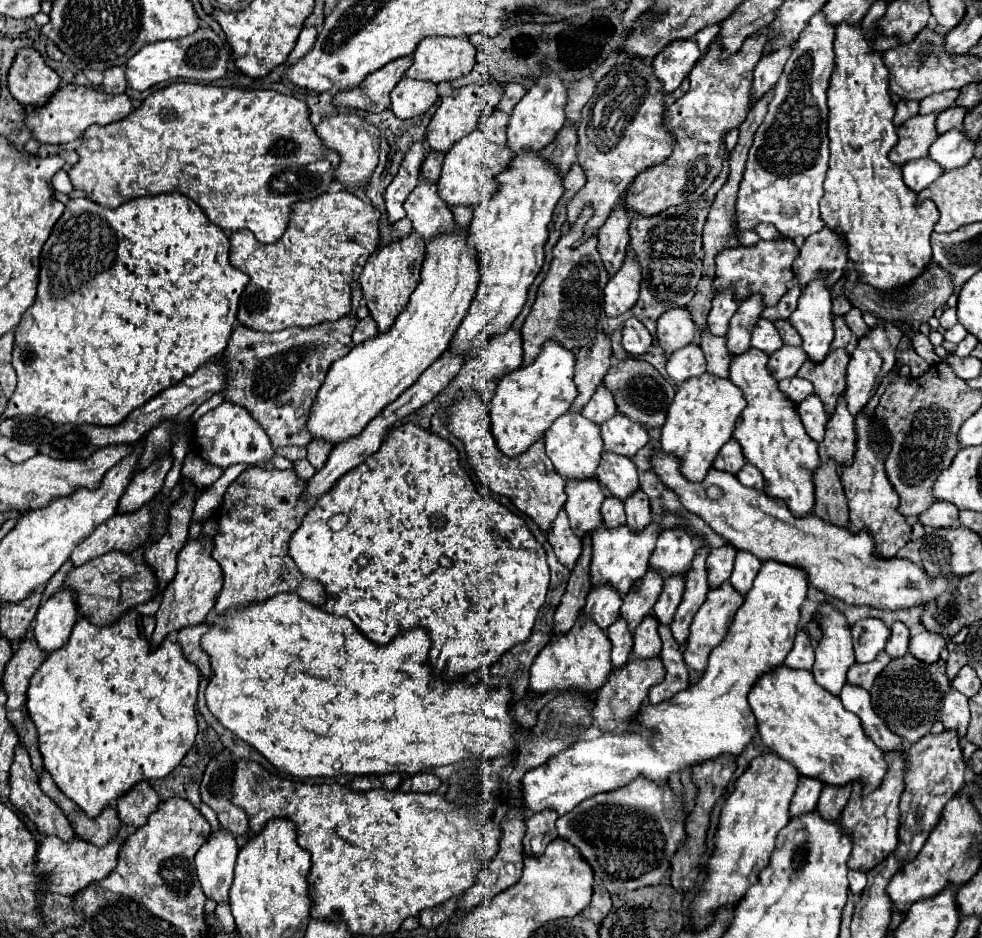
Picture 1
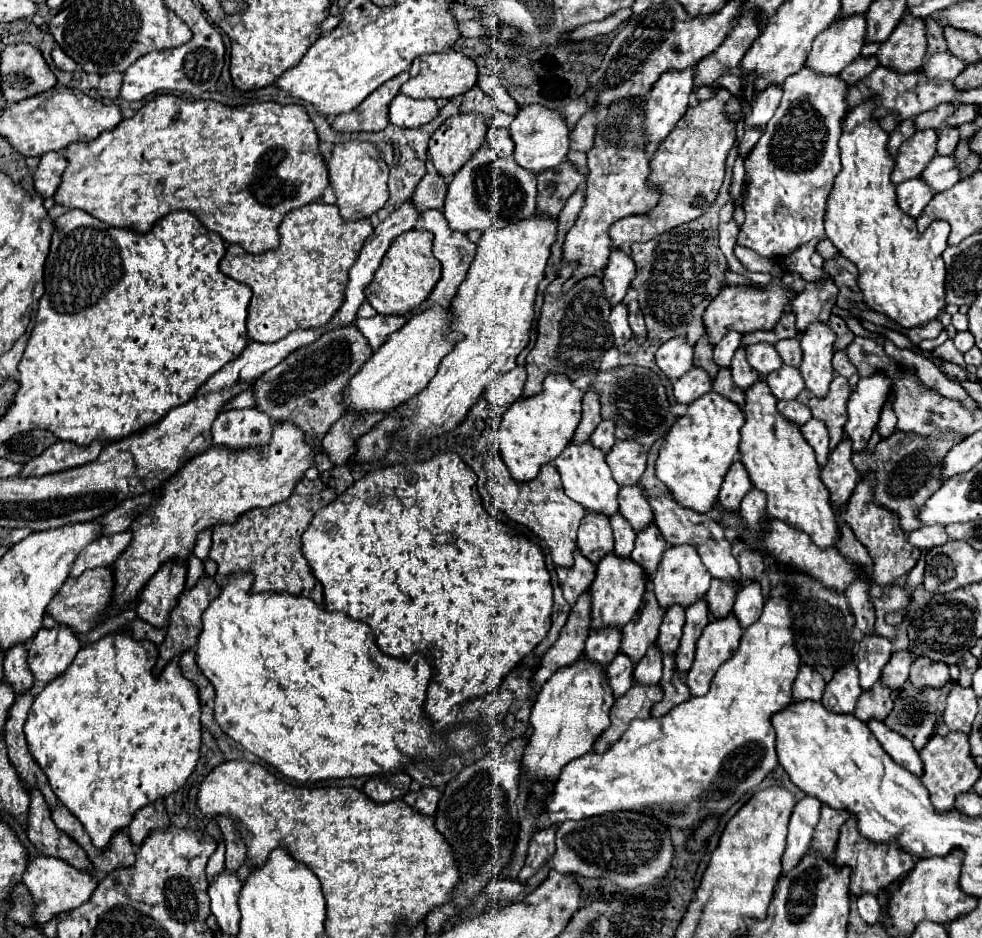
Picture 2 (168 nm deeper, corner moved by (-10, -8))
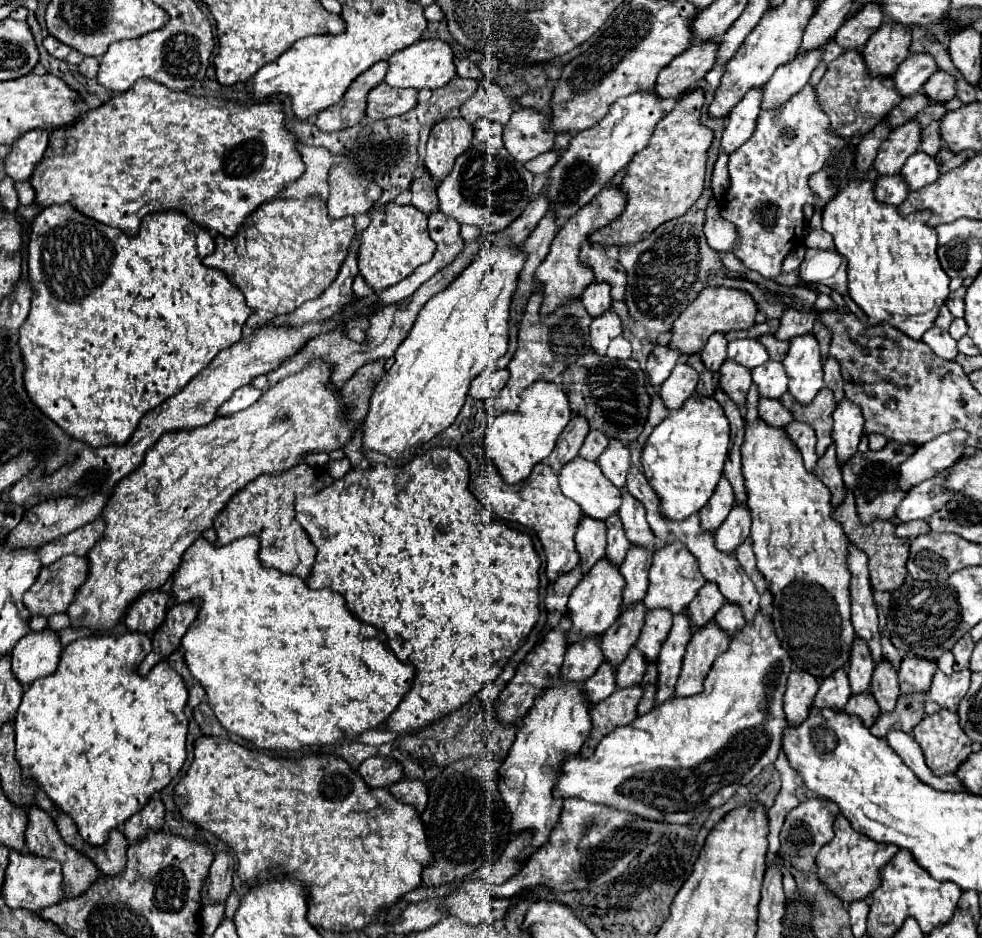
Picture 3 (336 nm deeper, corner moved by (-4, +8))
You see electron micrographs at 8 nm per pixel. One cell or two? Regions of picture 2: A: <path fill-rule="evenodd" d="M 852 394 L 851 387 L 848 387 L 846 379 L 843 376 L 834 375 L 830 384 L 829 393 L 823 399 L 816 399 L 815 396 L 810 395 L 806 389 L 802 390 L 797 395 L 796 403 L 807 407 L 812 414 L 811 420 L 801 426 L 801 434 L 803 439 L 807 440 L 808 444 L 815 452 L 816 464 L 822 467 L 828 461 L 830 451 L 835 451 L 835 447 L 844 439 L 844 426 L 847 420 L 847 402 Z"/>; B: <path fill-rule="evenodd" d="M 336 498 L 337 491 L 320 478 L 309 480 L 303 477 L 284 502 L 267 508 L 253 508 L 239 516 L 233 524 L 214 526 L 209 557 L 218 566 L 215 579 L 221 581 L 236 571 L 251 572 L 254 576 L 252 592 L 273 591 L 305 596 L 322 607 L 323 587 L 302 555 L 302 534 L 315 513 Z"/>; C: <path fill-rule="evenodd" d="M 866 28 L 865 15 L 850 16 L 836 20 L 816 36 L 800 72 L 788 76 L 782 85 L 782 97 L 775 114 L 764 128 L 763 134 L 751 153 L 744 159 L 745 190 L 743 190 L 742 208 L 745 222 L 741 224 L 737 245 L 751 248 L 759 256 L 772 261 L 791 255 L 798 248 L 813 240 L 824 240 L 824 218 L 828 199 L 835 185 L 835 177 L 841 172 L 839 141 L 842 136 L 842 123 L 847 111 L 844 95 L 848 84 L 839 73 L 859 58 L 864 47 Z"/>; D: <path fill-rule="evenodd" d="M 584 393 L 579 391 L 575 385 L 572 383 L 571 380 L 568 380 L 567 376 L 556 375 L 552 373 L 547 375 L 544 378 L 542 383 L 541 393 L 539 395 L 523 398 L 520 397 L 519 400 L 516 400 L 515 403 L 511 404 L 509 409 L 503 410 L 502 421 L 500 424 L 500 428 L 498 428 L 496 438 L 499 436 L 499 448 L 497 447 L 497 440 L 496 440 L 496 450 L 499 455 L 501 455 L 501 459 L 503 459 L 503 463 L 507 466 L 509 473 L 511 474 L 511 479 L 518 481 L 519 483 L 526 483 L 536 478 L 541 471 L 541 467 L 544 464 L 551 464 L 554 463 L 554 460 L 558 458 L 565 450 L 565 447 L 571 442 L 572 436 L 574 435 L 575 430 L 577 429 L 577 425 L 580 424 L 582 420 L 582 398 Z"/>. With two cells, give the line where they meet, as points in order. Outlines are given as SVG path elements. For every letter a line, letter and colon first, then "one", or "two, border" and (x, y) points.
A: two, border (811, 417), (818, 419), (826, 428), (829, 438), (829, 451)
B: one
C: two, border (804, 67), (817, 74), (837, 76)
D: one

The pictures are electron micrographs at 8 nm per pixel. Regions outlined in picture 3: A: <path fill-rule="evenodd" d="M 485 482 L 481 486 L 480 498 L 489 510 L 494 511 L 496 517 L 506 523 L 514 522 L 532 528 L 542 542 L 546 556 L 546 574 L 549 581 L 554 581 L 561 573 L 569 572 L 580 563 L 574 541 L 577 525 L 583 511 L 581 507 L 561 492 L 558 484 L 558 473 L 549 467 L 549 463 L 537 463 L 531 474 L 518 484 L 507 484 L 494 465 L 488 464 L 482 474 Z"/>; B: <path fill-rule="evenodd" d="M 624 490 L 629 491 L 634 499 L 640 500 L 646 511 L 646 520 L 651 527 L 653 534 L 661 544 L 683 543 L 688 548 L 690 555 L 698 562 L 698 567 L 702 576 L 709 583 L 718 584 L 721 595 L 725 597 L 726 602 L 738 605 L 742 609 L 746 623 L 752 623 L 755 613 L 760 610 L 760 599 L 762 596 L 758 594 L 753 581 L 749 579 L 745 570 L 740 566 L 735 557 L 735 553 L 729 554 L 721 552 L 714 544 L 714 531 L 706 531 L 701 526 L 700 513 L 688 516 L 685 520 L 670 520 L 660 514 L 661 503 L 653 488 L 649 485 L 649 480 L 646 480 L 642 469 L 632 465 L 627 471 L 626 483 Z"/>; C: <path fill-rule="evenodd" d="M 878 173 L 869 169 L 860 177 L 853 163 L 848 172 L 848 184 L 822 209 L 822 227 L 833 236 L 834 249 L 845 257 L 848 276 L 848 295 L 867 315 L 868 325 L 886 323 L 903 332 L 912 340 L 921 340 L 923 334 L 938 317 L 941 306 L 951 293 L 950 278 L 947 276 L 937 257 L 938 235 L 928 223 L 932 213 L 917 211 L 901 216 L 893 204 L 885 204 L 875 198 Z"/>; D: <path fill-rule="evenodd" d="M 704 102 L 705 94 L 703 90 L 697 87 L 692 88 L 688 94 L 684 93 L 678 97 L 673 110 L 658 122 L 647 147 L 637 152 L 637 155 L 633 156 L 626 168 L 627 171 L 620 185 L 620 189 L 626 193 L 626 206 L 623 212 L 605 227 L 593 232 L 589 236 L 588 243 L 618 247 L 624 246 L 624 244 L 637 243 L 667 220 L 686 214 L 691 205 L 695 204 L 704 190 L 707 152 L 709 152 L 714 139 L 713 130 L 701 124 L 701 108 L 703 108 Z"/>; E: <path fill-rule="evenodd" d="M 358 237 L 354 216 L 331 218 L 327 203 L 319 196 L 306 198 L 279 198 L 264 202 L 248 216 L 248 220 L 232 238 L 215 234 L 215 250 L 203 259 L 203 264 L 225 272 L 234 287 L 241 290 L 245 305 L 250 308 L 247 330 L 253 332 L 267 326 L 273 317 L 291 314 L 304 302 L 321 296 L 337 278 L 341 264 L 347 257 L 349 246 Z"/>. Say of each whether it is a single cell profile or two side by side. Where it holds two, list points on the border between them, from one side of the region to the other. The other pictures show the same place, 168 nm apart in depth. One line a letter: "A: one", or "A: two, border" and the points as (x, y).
A: one
B: one
C: one
D: one
E: one

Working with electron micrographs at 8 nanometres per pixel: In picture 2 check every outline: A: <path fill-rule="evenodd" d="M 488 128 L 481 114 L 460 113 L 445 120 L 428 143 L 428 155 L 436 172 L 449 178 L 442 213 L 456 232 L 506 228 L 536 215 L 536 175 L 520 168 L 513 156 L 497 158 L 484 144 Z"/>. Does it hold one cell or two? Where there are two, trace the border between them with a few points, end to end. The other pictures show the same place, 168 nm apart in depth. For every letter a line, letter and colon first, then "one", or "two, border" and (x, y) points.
A: two, border (484, 144), (466, 161), (449, 178)

